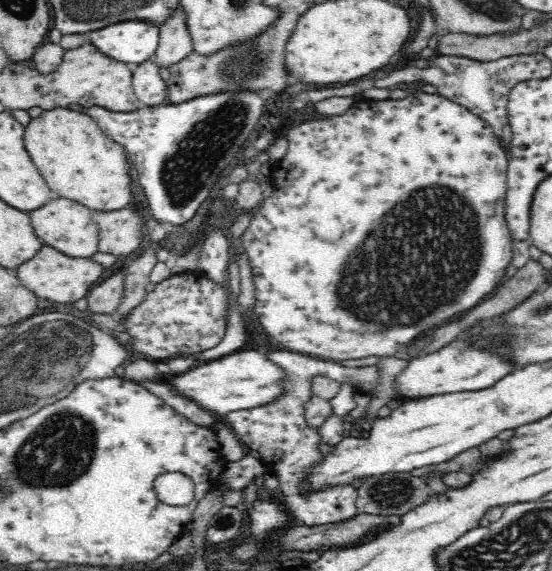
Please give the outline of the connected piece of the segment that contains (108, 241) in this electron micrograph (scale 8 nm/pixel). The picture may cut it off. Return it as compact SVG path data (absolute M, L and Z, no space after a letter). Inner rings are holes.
M120 209L116 213L94 211L96 225L100 231L100 249L102 253L126 255L140 247L142 243L142 225L146 215L140 217L134 211Z

